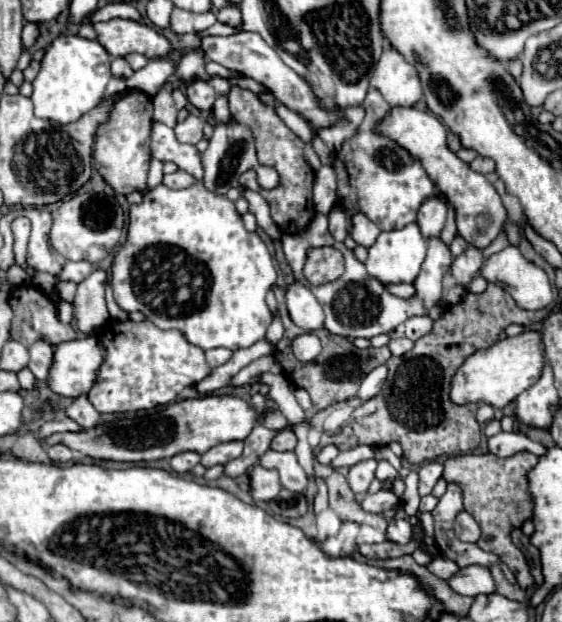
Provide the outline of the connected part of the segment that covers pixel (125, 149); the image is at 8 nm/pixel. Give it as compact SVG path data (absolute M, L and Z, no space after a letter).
M131 89L123 93L121 99L113 103L111 117L97 127L95 143L93 143L93 163L99 175L105 179L107 185L115 193L131 193L141 191L145 193L147 183L147 169L149 169L149 135L153 127L153 105L151 97L147 93L141 93L139 89Z

